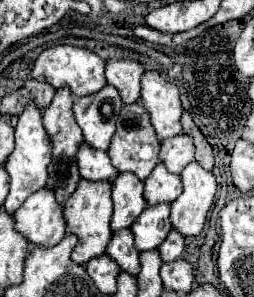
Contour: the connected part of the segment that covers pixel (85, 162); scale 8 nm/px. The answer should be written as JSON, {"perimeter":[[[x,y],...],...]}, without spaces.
{"perimeter":[[[82,144],[78,150],[78,168],[80,168],[80,176],[92,182],[102,182],[102,180],[110,182],[118,174],[118,170],[110,164],[106,152],[94,150],[86,144]]]}

